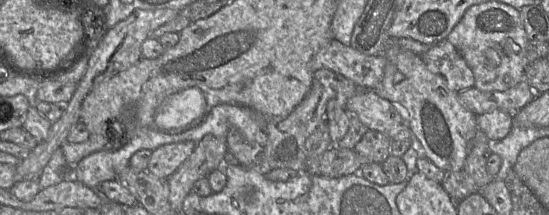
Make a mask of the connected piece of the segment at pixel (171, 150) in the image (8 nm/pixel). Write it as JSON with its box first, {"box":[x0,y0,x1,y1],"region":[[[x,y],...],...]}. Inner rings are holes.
{"box":[147,141,196,181],"region":[[[192,141],[170,143],[152,151],[147,171],[167,181],[192,154],[196,144]]]}

